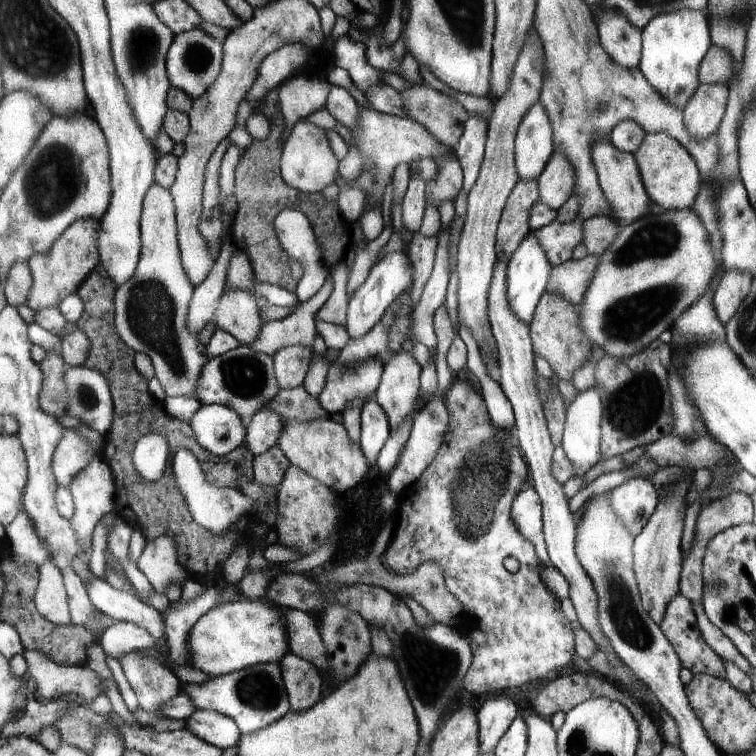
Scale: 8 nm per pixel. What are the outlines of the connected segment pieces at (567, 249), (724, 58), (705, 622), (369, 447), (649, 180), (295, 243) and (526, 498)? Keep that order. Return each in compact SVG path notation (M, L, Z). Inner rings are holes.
M576 218L568 224L560 224L556 220L538 230L530 230L528 236L534 236L540 248L546 252L548 262L552 266L564 264L572 258L574 247L582 243L582 218Z
M712 44L699 66L698 80L702 84L728 84L734 72L732 56Z
M692 602L693 610L697 619L698 629L705 638L706 644L709 648L721 658L723 662L732 662L735 666L738 666L742 672L746 675L752 672L752 666L748 663L748 660L744 658L740 652L736 649L736 646L721 632L720 629L716 628L714 624L711 624L702 608L702 602Z
M374 398L368 399L361 410L361 432L359 444L366 460L370 464L377 463L378 452L382 450L391 429L386 412Z
M646 132L642 144L636 152L632 153L637 160L644 181L645 192L651 203L656 203L663 210L685 210L692 209L692 204L701 188L701 172L692 154L688 152L672 136L664 132Z
M284 208L277 217L277 232L278 240L280 240L282 244L282 250L284 250L292 260L299 262L303 268L302 279L298 282L294 294L298 301L306 303L312 296L316 295L316 292L320 291L320 288L324 286L324 282L329 278L328 266L326 266L322 260L322 252L316 241L312 226L302 212L292 208Z
M532 485L522 488L521 494L513 502L513 520L518 532L526 536L541 558L542 564L550 568L552 562L547 554L544 534L544 506Z

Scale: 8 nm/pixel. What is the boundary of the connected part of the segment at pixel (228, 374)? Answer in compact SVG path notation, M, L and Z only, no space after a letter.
M240 345L214 357L204 368L195 398L198 398L203 406L220 404L232 408L241 420L247 422L252 421L259 411L268 408L280 390L273 357L254 350L252 346Z

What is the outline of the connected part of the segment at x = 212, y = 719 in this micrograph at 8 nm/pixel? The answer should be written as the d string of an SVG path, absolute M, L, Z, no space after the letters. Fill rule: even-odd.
M200 709L186 722L184 729L188 728L190 732L196 732L196 736L208 740L225 752L230 753L238 746L238 740L242 736L236 722L230 716L214 710Z

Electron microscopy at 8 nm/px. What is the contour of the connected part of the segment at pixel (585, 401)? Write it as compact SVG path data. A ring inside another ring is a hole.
M596 386L579 393L575 400L566 408L566 420L562 434L561 448L566 454L576 476L585 476L597 462L600 456L600 420L602 419L602 400Z

